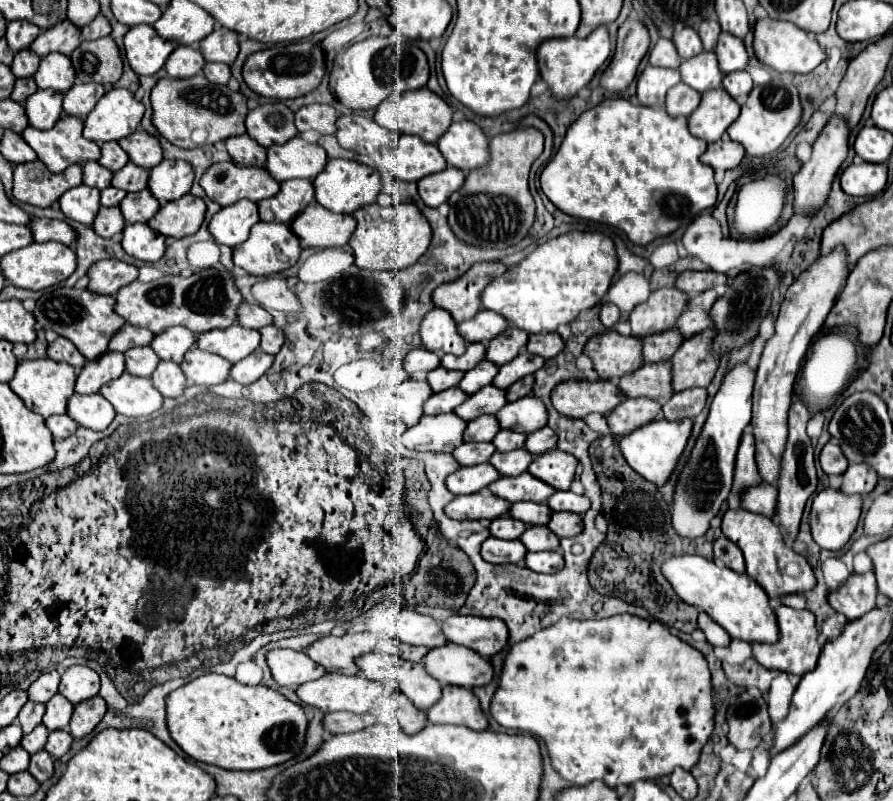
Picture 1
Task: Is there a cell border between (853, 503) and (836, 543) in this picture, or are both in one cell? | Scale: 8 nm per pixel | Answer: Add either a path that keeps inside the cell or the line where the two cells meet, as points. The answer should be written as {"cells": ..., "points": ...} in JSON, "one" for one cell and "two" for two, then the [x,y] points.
{"cells":"one","points":[[840,539]]}

